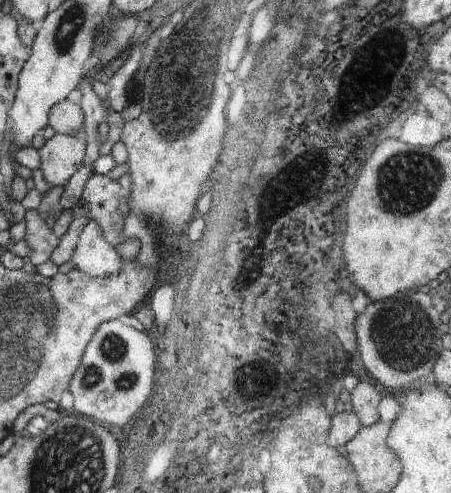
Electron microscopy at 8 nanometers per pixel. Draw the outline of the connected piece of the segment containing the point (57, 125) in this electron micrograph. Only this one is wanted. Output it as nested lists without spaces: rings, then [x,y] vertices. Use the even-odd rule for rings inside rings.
[[[68,99],[61,100],[49,110],[48,125],[57,134],[77,135],[84,129],[83,110]]]

